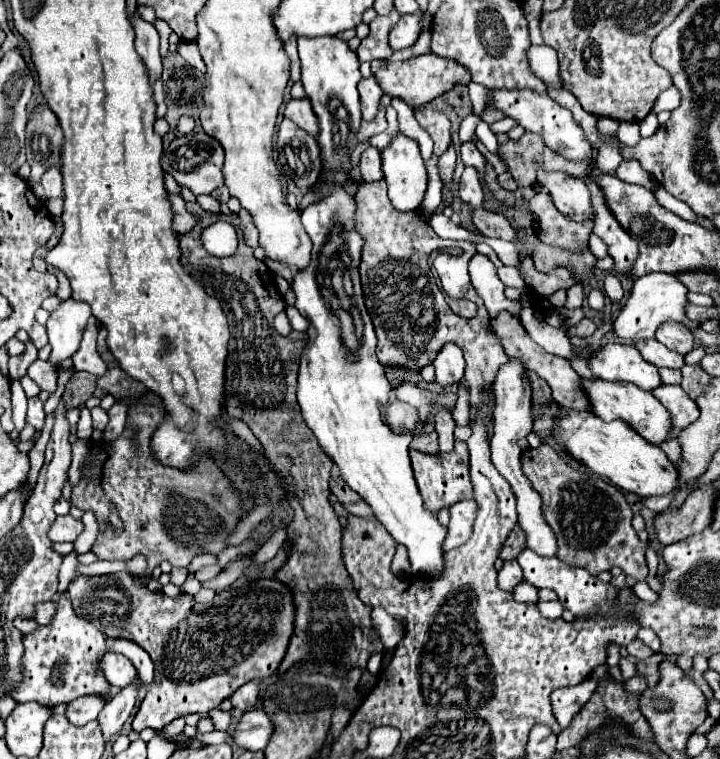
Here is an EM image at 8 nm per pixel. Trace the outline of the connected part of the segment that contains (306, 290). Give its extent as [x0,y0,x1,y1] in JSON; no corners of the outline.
[294,188,446,578]

